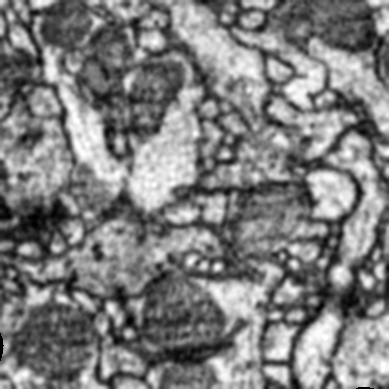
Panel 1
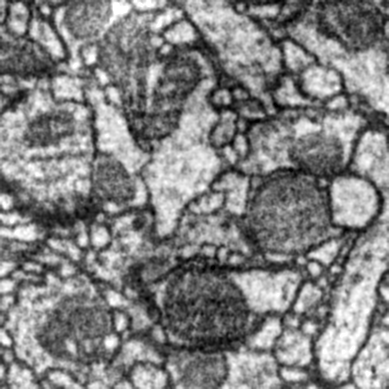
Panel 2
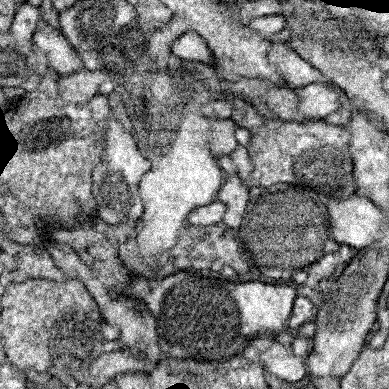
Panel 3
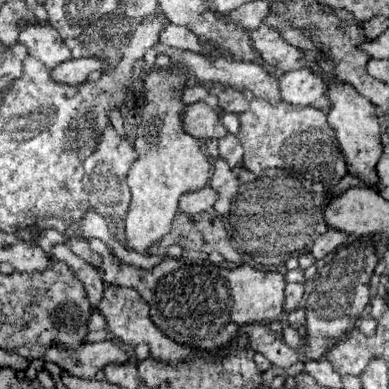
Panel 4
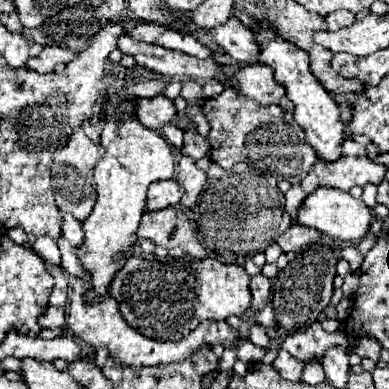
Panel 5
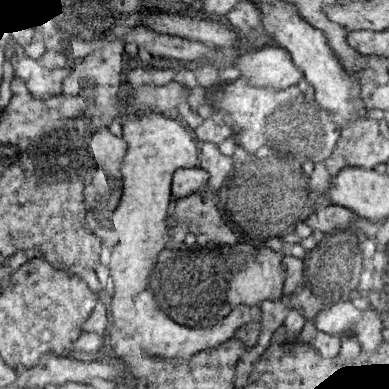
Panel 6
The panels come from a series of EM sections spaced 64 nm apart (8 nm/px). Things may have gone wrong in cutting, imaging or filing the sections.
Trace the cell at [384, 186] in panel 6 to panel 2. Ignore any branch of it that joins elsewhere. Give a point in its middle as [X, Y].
[354, 204]

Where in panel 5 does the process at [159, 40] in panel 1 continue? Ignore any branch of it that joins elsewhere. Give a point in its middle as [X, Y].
[156, 34]

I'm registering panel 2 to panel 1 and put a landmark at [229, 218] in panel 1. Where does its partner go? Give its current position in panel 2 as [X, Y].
[251, 207]

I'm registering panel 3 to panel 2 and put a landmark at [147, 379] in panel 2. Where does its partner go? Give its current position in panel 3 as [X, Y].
[138, 387]

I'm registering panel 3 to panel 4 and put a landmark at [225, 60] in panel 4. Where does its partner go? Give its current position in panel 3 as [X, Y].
[238, 74]

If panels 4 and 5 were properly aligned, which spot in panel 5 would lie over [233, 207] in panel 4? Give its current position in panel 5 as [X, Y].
[198, 202]

